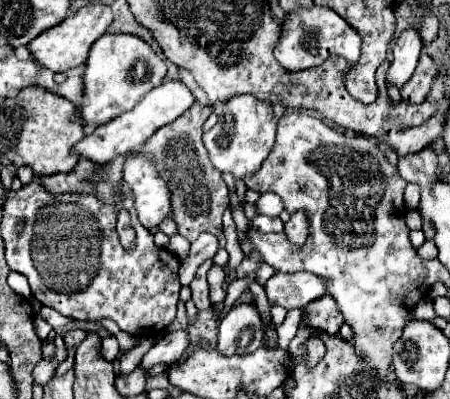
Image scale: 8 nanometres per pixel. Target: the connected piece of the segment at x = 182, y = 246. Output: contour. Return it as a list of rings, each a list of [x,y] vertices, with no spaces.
[[[177,233],[170,237],[168,250],[174,253],[180,260],[183,260],[189,253],[190,242]]]

